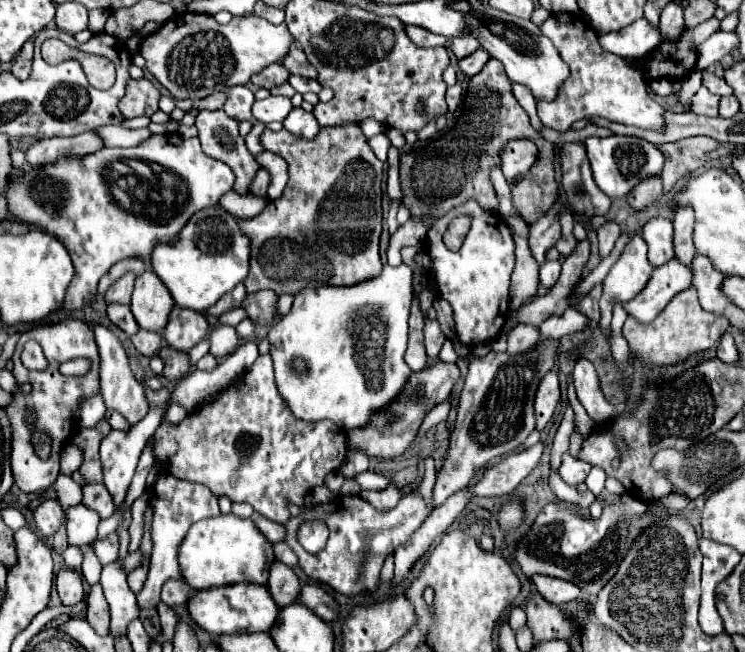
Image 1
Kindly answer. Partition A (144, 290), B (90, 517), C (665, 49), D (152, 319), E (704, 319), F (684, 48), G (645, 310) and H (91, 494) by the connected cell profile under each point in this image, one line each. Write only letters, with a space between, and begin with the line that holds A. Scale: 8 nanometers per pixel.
A D
B
C F
E
G
H

